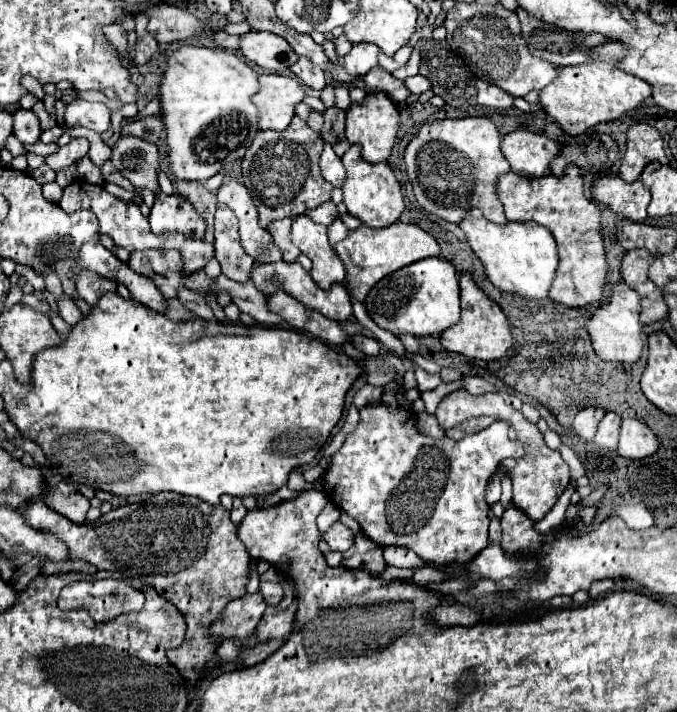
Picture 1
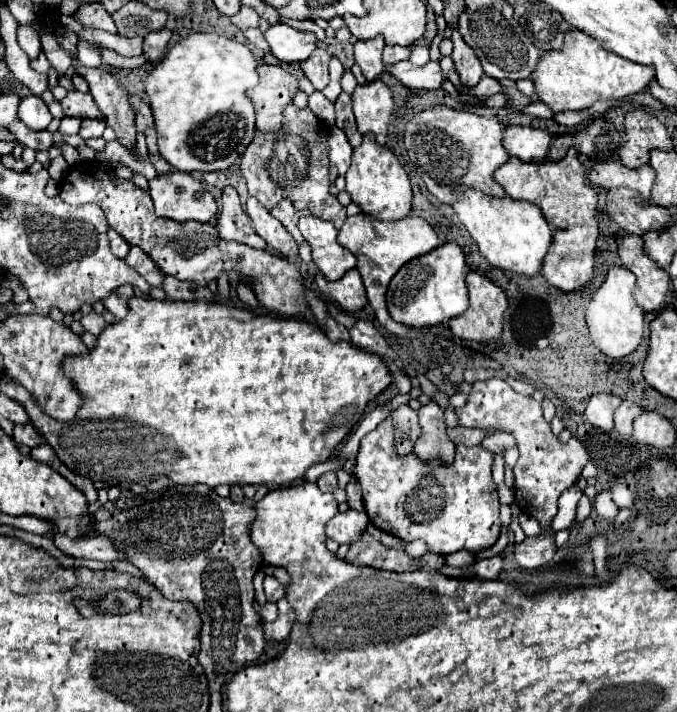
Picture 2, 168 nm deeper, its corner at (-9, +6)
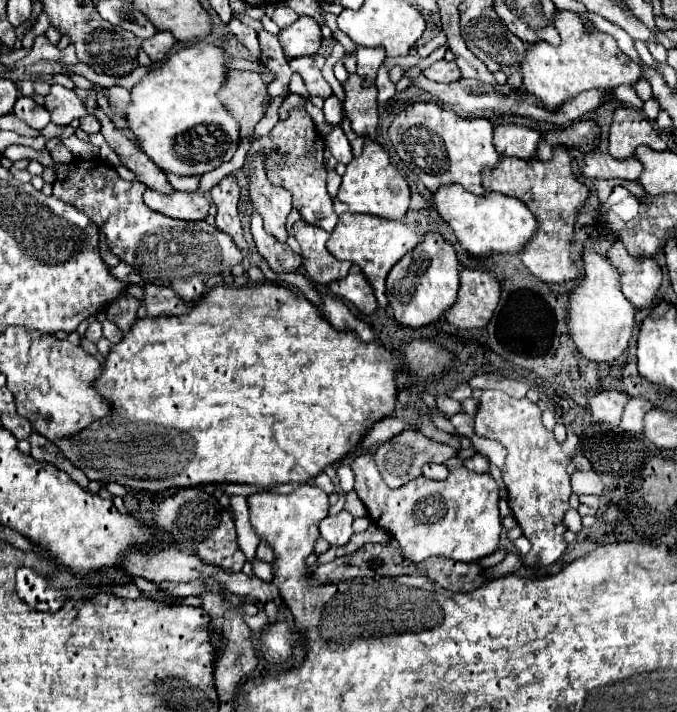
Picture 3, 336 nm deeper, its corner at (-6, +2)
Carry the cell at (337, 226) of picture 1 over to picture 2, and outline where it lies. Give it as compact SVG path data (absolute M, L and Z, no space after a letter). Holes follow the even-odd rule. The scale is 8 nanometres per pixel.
M293 103L285 109L283 129L275 133L255 133L251 145L245 149L241 157L241 171L247 179L249 195L255 197L267 209L273 209L281 199L289 199L295 209L309 209L313 215L319 215L325 221L331 221L337 229L345 223L345 207L331 195L329 191L329 159L327 159L327 133L329 129L313 115L311 109L299 109Z

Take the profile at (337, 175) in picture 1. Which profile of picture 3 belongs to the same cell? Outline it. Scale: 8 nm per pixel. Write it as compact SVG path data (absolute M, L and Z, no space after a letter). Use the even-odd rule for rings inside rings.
M334 127L334 129L330 131L330 135L326 137L326 141L328 141L328 147L330 147L332 155L334 155L340 163L348 165L350 159L352 159L352 149L350 149L350 143L348 143L346 135L342 133L342 129L340 129L340 127Z

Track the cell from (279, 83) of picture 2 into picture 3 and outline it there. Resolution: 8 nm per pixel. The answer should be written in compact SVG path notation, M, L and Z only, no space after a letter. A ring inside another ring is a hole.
M232 71L228 89L220 91L222 105L228 105L230 113L240 121L240 135L250 137L256 123L264 117L266 85L260 73L254 71Z

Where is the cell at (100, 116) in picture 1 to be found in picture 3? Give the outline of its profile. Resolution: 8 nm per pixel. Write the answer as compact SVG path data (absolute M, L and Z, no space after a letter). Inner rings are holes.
M52 85L50 93L46 95L46 109L56 125L68 125L72 119L82 119L88 115L84 101L74 91L60 85Z

